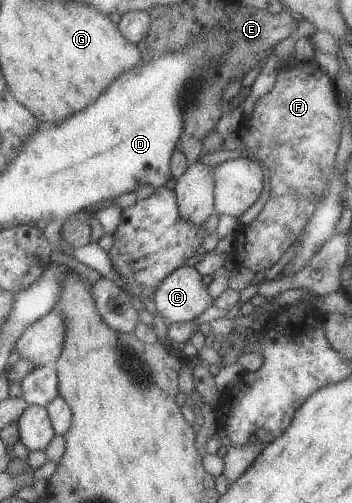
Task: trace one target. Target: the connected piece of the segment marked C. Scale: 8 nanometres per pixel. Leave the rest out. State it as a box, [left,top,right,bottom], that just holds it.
[152,265,213,322]

